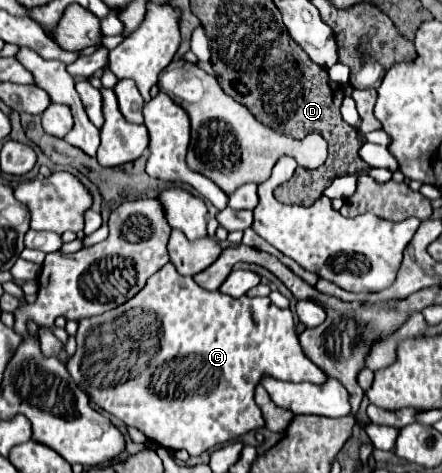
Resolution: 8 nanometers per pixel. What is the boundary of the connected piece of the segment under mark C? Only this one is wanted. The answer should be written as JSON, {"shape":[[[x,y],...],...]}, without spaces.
{"shape":[[[167,263],[159,273],[149,277],[147,285],[133,299],[123,303],[121,307],[117,307],[113,311],[107,311],[103,315],[97,315],[97,317],[81,319],[79,321],[79,331],[77,331],[75,339],[77,339],[77,353],[67,361],[67,369],[73,375],[75,383],[89,395],[89,399],[95,405],[99,405],[103,411],[119,417],[125,425],[137,427],[139,431],[143,431],[147,435],[147,439],[155,441],[157,445],[161,445],[165,449],[171,449],[171,451],[185,449],[189,455],[201,455],[203,451],[207,451],[207,449],[211,449],[215,445],[221,445],[225,441],[235,441],[235,439],[239,439],[241,435],[245,435],[249,431],[257,431],[257,429],[265,427],[265,419],[261,415],[261,409],[257,407],[257,403],[253,399],[255,387],[257,387],[257,383],[261,381],[263,375],[275,377],[279,381],[291,381],[291,383],[309,381],[309,383],[321,385],[321,383],[327,381],[327,375],[303,353],[303,349],[299,345],[299,339],[297,339],[295,321],[293,321],[293,315],[291,315],[289,309],[275,307],[269,301],[269,297],[255,297],[255,299],[251,299],[251,297],[243,295],[239,299],[231,299],[229,295],[223,295],[219,291],[215,291],[215,293],[207,291],[207,289],[199,287],[193,277],[181,277],[171,263]]]}

